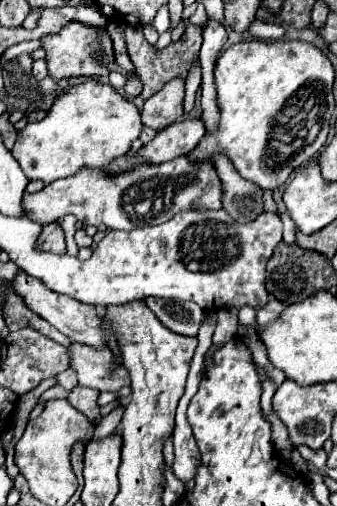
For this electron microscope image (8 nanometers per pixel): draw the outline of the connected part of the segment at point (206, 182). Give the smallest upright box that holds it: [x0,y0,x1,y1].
[24,155,222,231]

